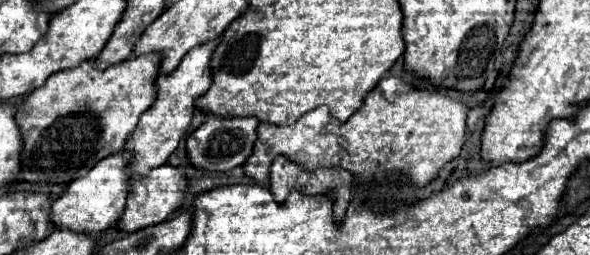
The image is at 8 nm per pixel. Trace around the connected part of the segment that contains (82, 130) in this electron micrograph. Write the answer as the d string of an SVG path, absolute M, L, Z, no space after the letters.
M161 52L131 56L115 66L107 66L105 70L97 68L97 60L85 60L79 66L63 72L55 72L47 78L47 82L41 88L35 88L27 100L19 106L17 122L23 130L23 158L21 158L21 174L17 180L29 180L29 182L71 182L91 166L95 166L99 160L103 160L107 154L119 152L125 142L131 138L139 116L155 102L155 80L159 76L159 64L163 56Z

